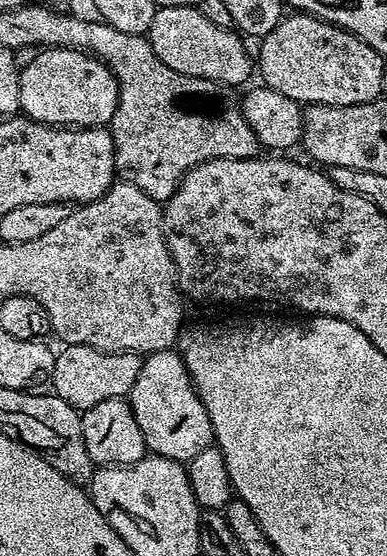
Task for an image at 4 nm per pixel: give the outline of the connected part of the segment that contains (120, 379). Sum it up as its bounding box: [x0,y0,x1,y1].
[50,344,142,410]

